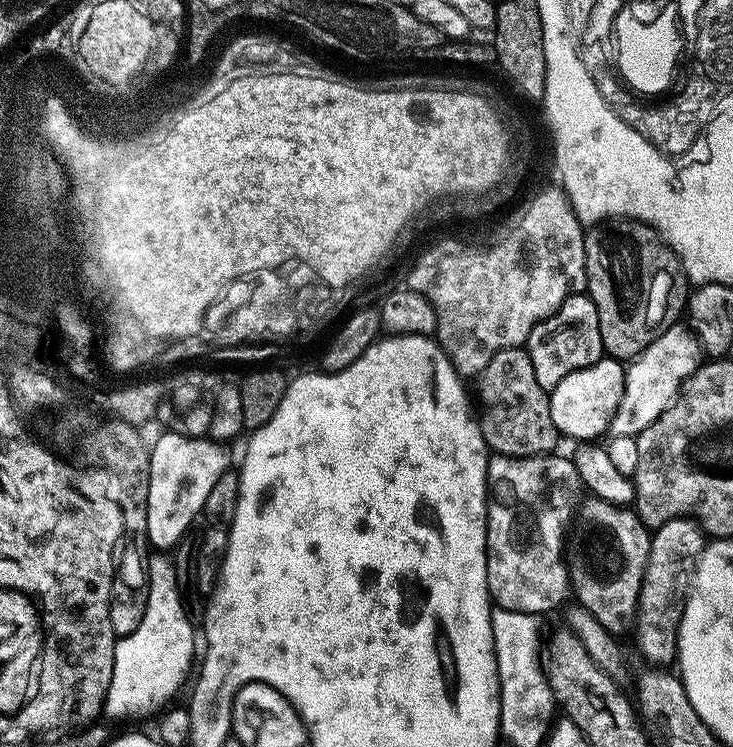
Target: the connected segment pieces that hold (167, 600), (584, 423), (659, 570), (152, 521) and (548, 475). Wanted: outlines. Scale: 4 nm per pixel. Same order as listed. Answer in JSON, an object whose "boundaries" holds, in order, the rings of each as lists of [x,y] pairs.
{"boundaries":[[[[171,559],[156,560],[146,572],[148,600],[134,634],[119,637],[114,650],[114,674],[110,690],[104,699],[103,715],[120,720],[123,716],[136,716],[148,712],[155,704],[168,700],[184,682],[188,671],[193,671],[192,655],[198,652],[198,636],[188,621],[184,608],[185,597],[176,580],[176,566]]],[[[605,358],[594,362],[594,366],[586,366],[582,370],[574,370],[574,374],[566,374],[558,386],[550,389],[550,418],[554,422],[557,433],[561,437],[569,436],[580,442],[596,442],[603,432],[607,433],[612,425],[612,418],[620,405],[624,389],[625,365],[619,360]]],[[[679,516],[655,529],[650,536],[648,565],[642,578],[640,596],[636,602],[636,648],[652,666],[668,666],[676,660],[676,639],[684,613],[686,582],[696,571],[696,562],[704,550],[706,533],[695,520]]],[[[183,431],[164,432],[156,441],[150,444],[150,498],[148,499],[148,513],[146,514],[146,540],[156,548],[175,549],[181,540],[189,535],[188,527],[199,517],[206,506],[206,497],[214,482],[222,478],[224,472],[229,471],[230,464],[224,457],[225,449],[211,438],[189,436]]],[[[557,454],[497,456],[488,461],[488,529],[486,530],[486,578],[488,594],[497,608],[519,612],[552,612],[570,596],[570,564],[564,561],[564,531],[576,516],[580,495],[586,489],[575,459]]]]}

